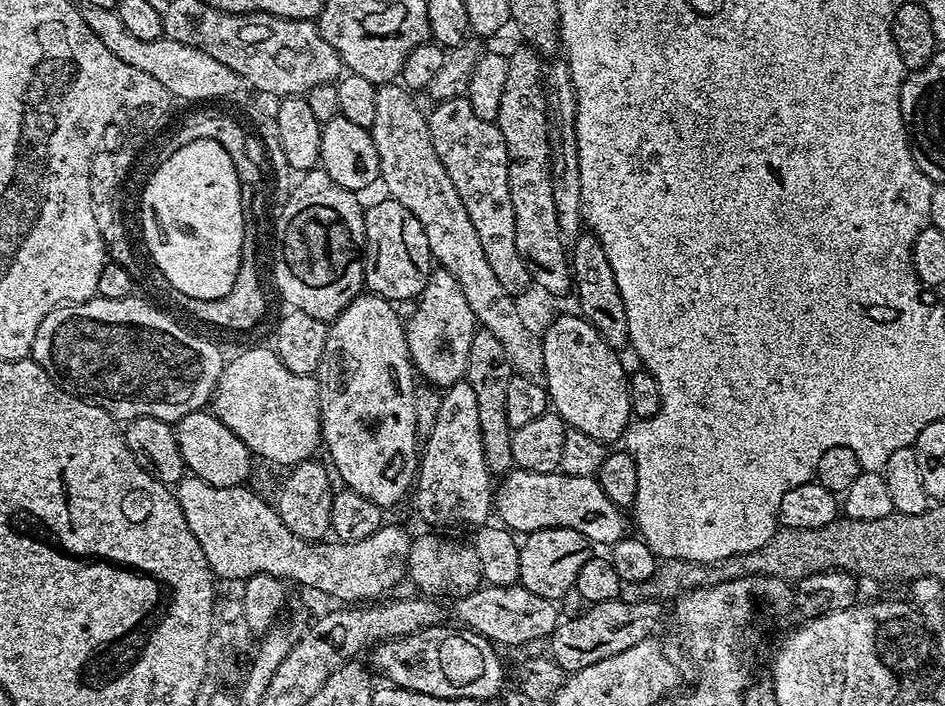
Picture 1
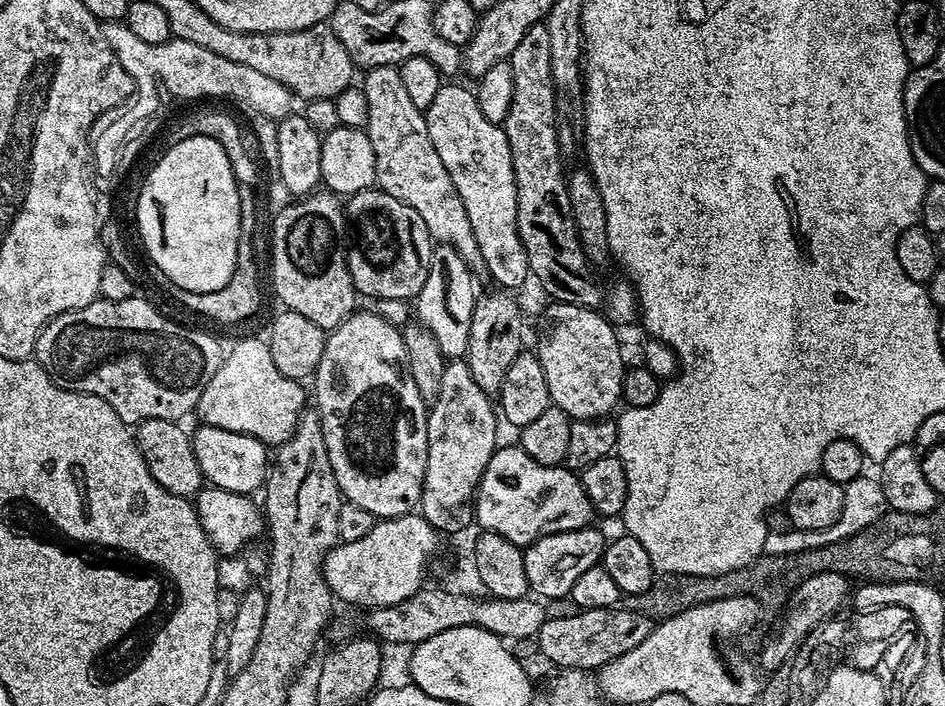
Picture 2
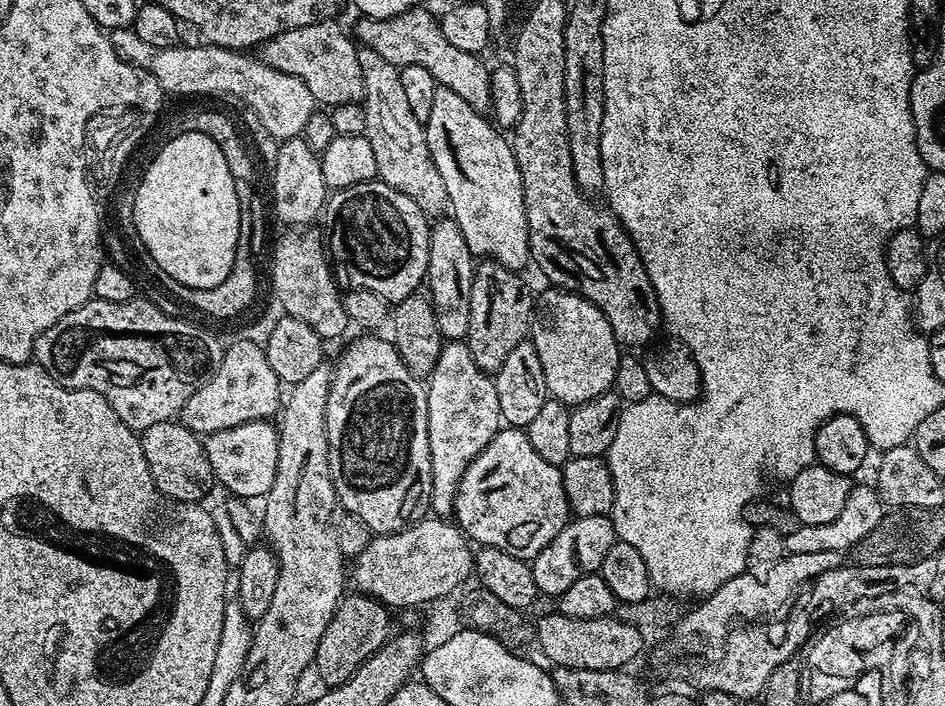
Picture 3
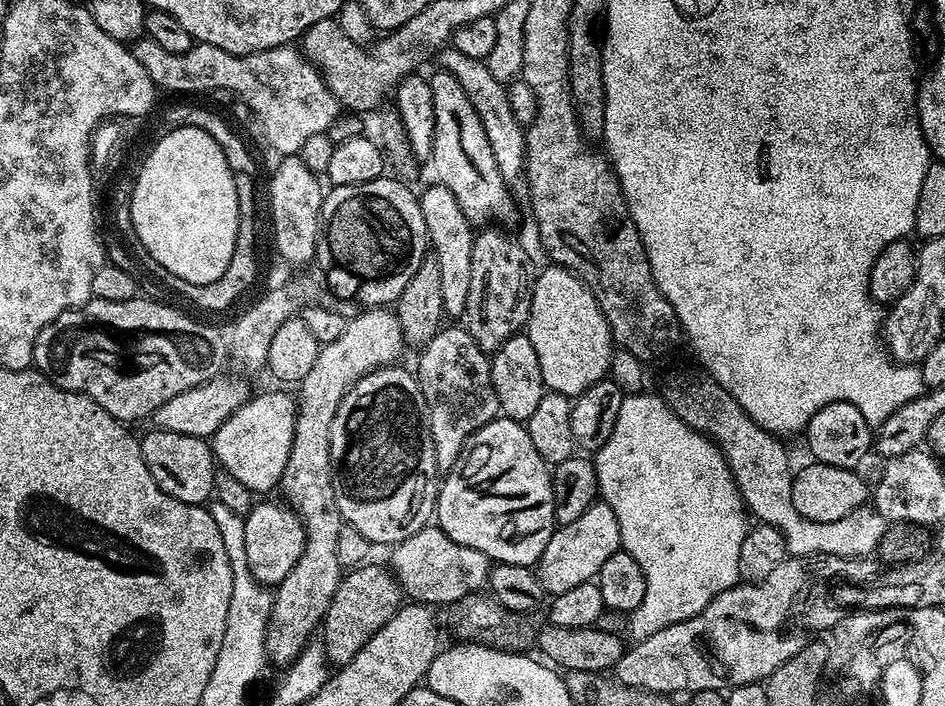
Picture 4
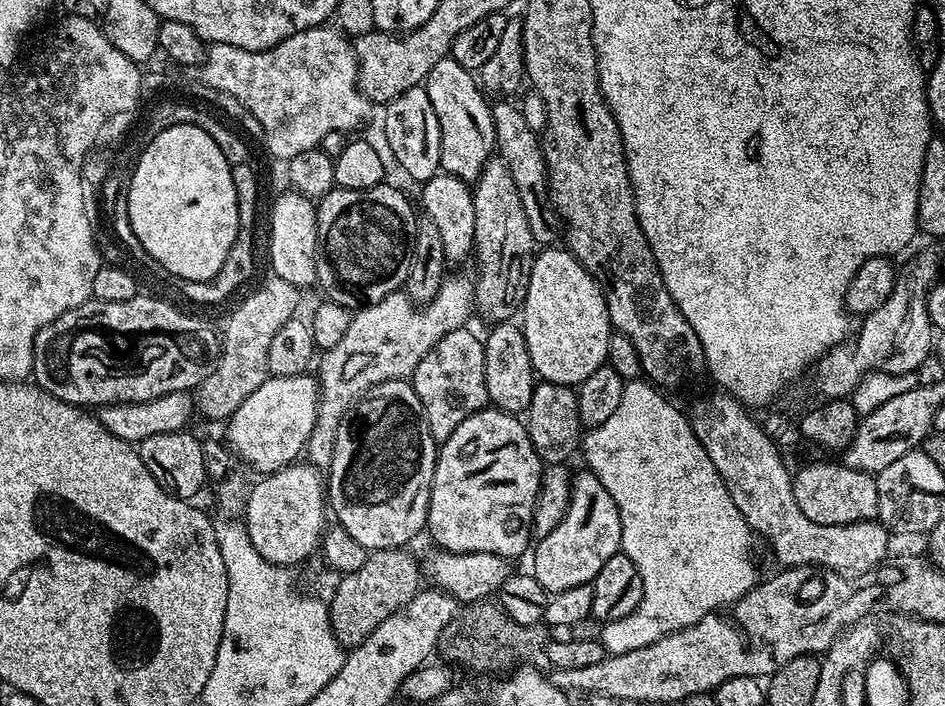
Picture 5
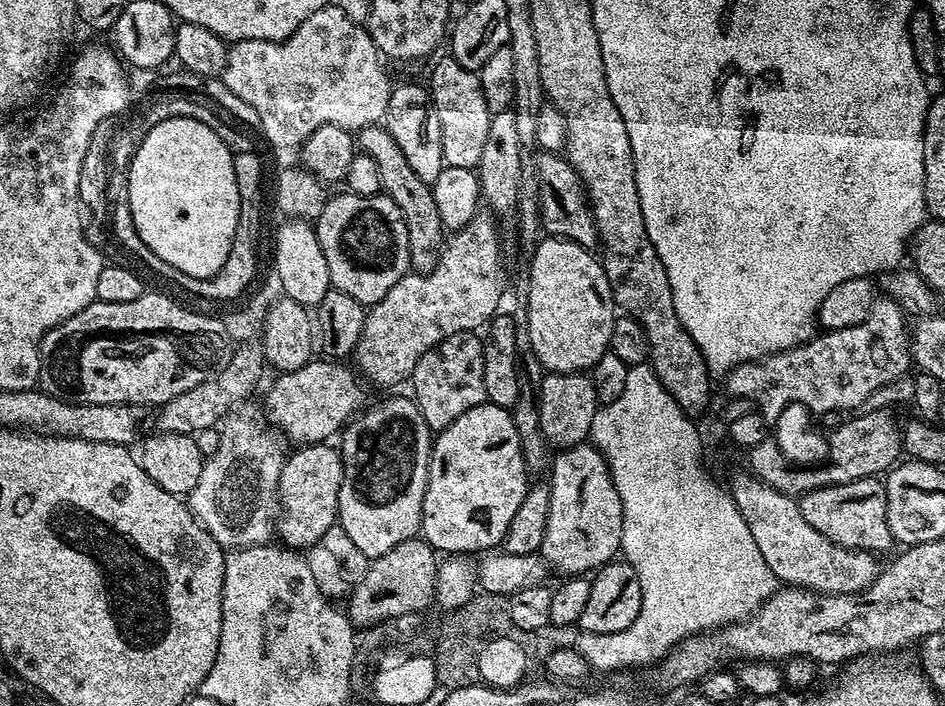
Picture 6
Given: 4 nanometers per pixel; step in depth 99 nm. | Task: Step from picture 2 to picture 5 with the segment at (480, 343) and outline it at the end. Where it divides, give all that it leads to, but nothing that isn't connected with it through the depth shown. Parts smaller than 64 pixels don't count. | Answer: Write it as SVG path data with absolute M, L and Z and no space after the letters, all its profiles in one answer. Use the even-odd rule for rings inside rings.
M498 154L488 157L484 163L482 174L475 180L472 188L474 202L474 283L476 286L476 303L474 312L477 317L488 320L492 324L503 324L511 321L512 316L524 307L526 290L530 282L530 270L534 253L538 245L530 234L530 222L526 222L526 210L522 210L522 198L518 198L518 186L514 186L514 174L510 174L510 166Z

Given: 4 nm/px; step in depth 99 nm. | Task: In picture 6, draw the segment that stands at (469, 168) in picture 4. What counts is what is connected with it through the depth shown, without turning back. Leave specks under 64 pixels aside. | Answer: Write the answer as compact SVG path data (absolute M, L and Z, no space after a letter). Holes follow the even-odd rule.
M444 54L433 66L432 77L426 80L426 84L432 94L432 105L438 114L438 122L442 126L445 165L479 169L482 149L486 143L486 130L490 130L493 118L493 113L486 106L486 98L482 98L479 75L466 70L466 66L458 66L458 62L450 54Z

